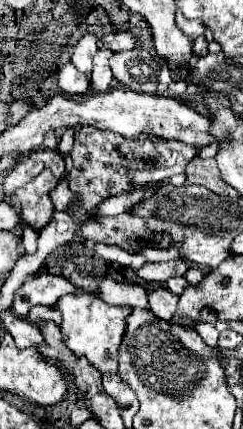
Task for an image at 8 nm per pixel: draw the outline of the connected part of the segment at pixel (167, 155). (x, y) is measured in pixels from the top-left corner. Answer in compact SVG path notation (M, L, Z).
M83 126L75 134L75 144L71 150L73 170L71 170L71 192L73 202L67 210L73 222L85 222L93 214L97 214L99 204L105 198L129 194L141 186L161 182L173 174L183 174L185 166L199 156L199 148L187 146L183 142L173 140L147 140L145 136L139 138L123 138L121 134L99 130L93 126Z

